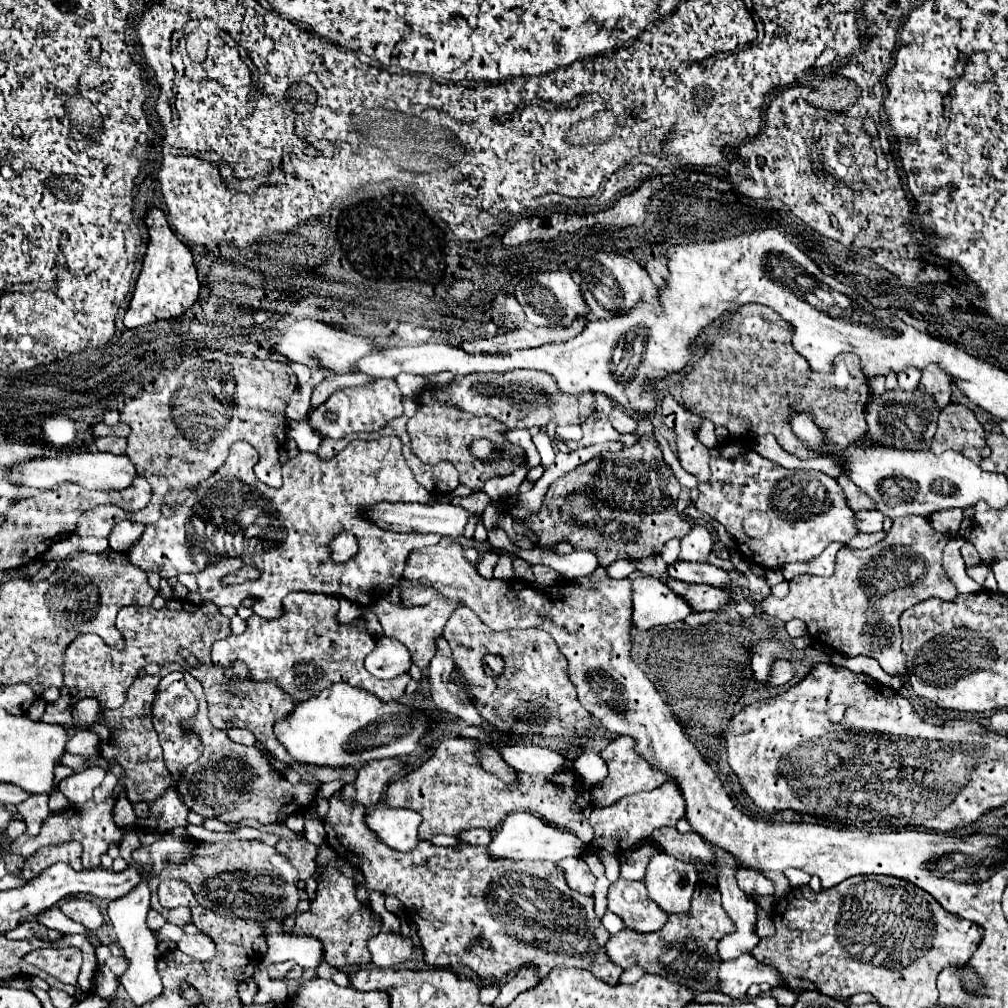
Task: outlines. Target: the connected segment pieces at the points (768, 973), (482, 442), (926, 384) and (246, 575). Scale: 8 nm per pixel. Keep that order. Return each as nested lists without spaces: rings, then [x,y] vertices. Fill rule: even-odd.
[[[747,953],[739,959],[723,961],[719,969],[719,981],[721,981],[719,989],[735,999],[743,999],[753,983],[769,987],[787,987],[787,981],[779,977],[779,971],[771,969],[769,965],[763,965],[753,955]]]
[[[479,439],[471,443],[471,453],[479,459],[493,459],[493,451],[495,451],[495,445],[487,439]]]
[[[929,365],[929,369],[923,369],[919,387],[933,393],[939,407],[945,407],[951,401],[951,385],[953,385],[951,377],[947,377],[947,373],[943,373],[943,369],[939,369],[939,365]]]
[[[241,569],[237,575],[231,575],[227,581],[233,581],[233,583],[241,583],[241,581],[251,581],[251,579],[257,579],[259,577],[259,571],[257,569]]]

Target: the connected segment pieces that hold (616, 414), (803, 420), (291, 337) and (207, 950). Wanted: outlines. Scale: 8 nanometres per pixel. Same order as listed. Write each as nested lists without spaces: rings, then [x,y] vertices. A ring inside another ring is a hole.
[[[615,407],[609,415],[609,419],[613,427],[621,434],[633,433],[637,427],[637,419],[633,413],[627,413],[621,407]]]
[[[797,413],[789,421],[793,427],[793,433],[799,439],[803,439],[803,443],[807,443],[809,447],[817,449],[823,443],[823,435],[821,435],[819,427],[813,423],[813,417],[809,413]]]
[[[301,319],[291,325],[291,329],[285,333],[285,337],[275,345],[275,351],[287,355],[295,363],[303,363],[307,367],[327,367],[335,369],[337,373],[349,373],[355,367],[355,361],[367,353],[371,353],[371,345],[359,345],[359,337],[351,335],[349,331],[343,331],[339,327],[333,327],[323,321],[313,319]]]
[[[199,933],[199,935],[185,935],[177,947],[193,957],[193,959],[199,959],[199,961],[211,961],[211,957],[215,957],[215,943],[211,941],[211,937]]]

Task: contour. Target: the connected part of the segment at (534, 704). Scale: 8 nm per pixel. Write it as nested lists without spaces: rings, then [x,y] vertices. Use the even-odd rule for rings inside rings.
[[[457,607],[445,625],[443,637],[449,641],[453,649],[457,673],[461,675],[463,685],[469,687],[475,709],[499,735],[547,735],[561,739],[577,739],[589,735],[595,727],[593,717],[579,703],[575,685],[571,685],[571,679],[567,677],[567,659],[561,655],[559,647],[555,645],[555,639],[547,631],[535,627],[515,631],[493,631],[487,625],[483,625],[483,621],[479,621],[479,615],[475,611],[467,607]],[[485,655],[503,657],[505,669],[499,677],[487,677],[483,669]]]

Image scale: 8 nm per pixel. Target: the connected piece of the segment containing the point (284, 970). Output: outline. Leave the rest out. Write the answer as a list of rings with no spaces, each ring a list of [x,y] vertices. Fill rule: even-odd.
[[[293,961],[275,963],[275,965],[267,967],[267,971],[269,971],[269,977],[271,977],[271,979],[285,979],[285,977],[287,977],[287,973],[291,971],[291,967],[293,967],[293,965],[295,965]]]

